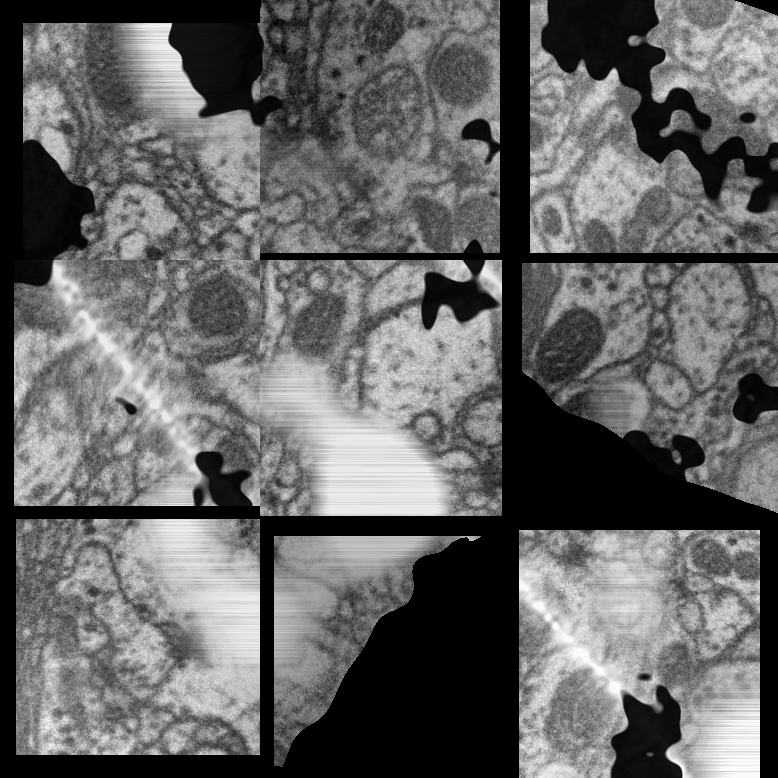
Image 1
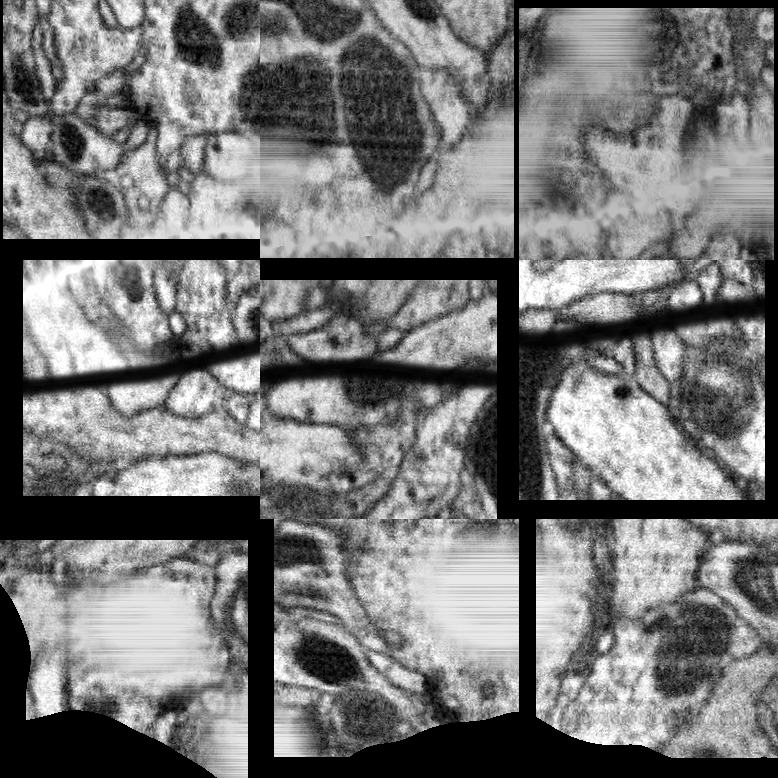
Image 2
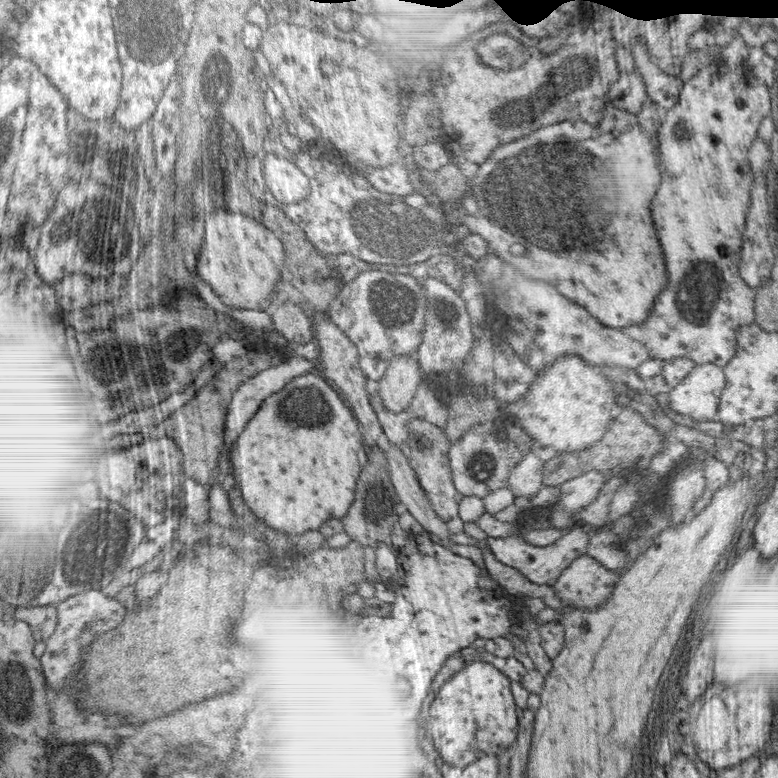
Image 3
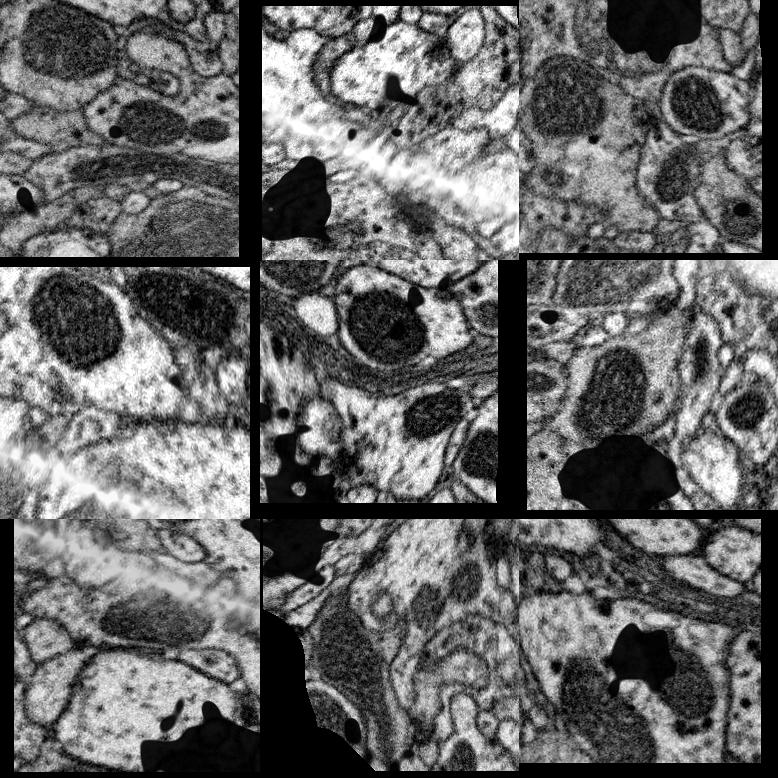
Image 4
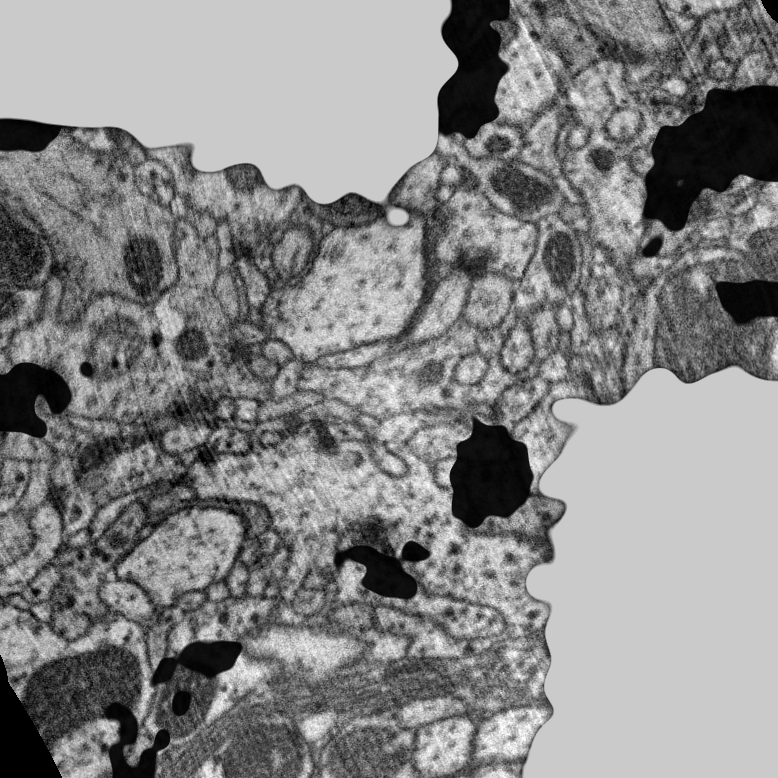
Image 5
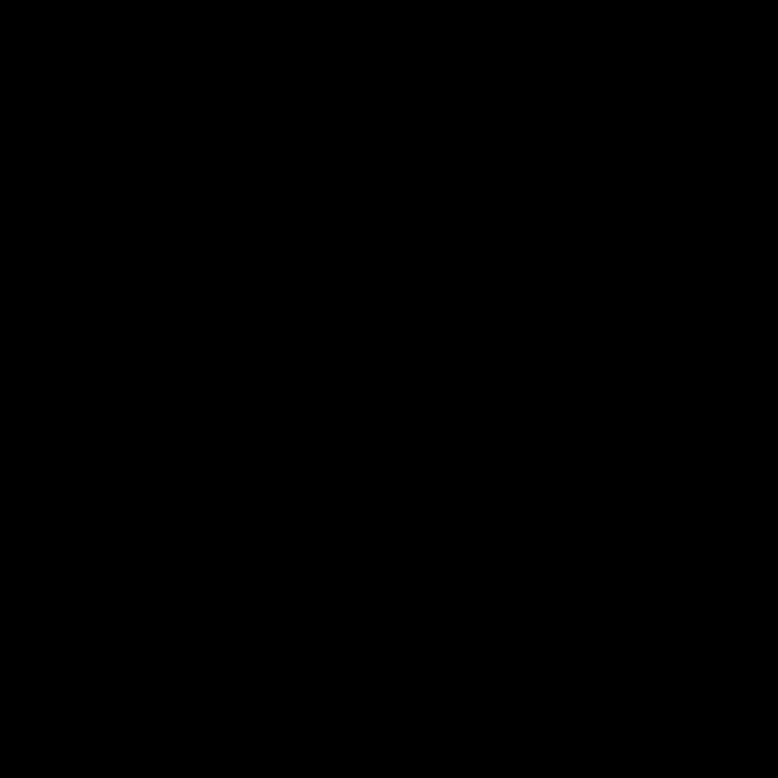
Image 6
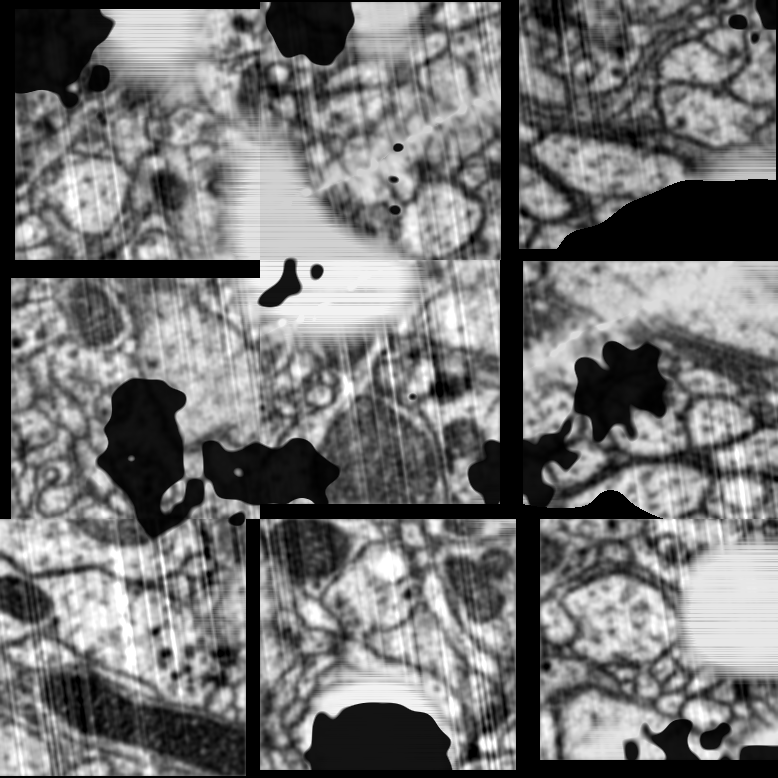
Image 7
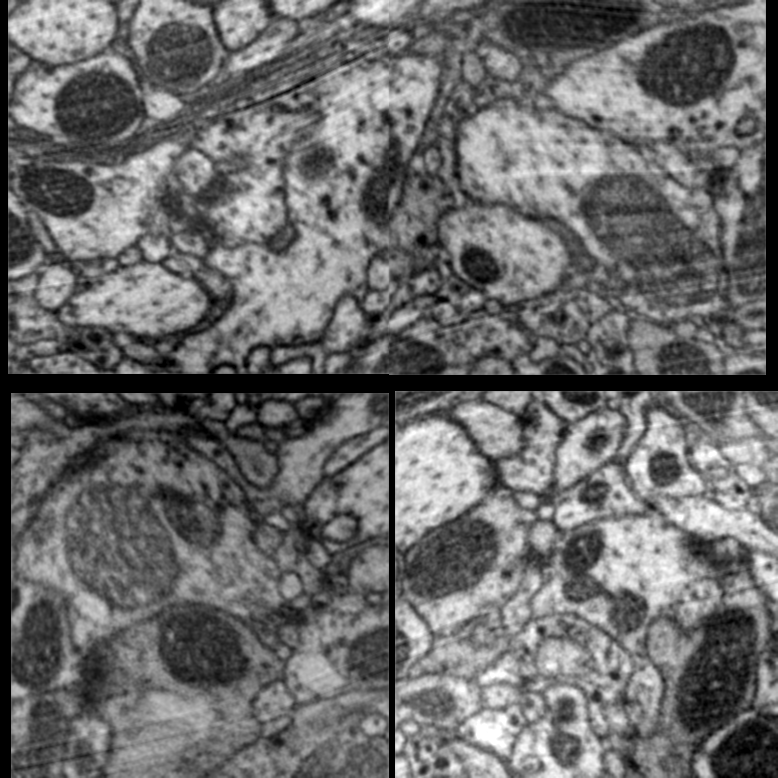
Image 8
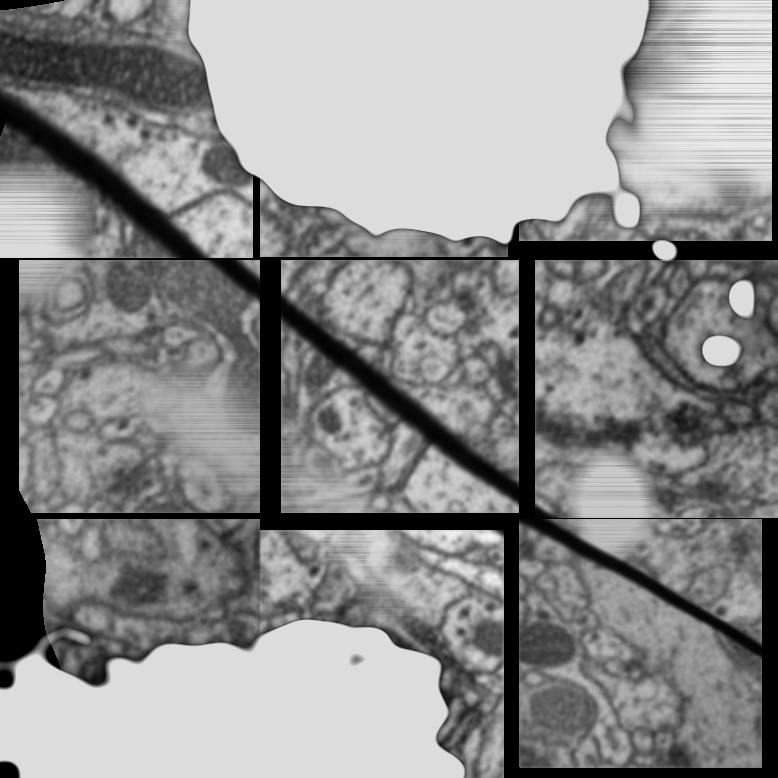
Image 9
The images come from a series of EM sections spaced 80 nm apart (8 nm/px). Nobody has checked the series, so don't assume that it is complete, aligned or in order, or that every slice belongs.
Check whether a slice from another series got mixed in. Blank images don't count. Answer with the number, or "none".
2

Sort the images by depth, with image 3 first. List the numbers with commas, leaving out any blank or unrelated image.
3, 7, 9, 5, 1, 8, 4

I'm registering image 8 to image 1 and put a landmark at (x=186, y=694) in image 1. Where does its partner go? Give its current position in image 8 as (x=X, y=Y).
(x=238, y=260)

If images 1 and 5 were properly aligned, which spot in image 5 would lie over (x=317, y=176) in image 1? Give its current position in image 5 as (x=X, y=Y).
(x=50, y=441)

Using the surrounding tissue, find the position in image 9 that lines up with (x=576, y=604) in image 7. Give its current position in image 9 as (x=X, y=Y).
(x=777, y=349)

